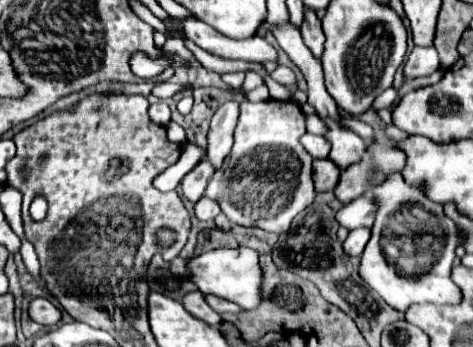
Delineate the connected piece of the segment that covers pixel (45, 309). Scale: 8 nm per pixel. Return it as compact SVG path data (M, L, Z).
M34 298L30 302L28 314L30 314L30 318L36 318L36 322L42 326L52 326L52 324L60 322L60 310L46 298Z

